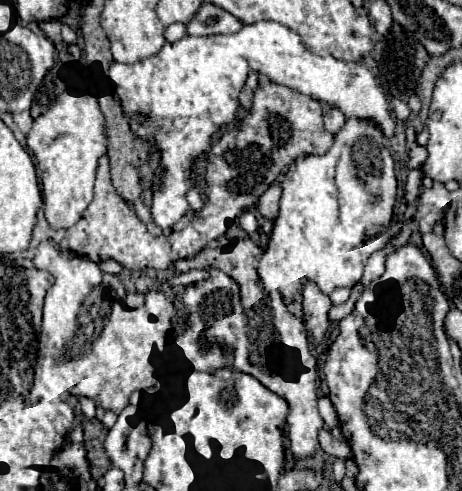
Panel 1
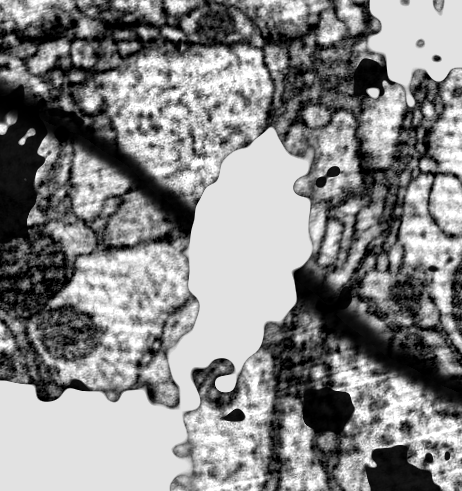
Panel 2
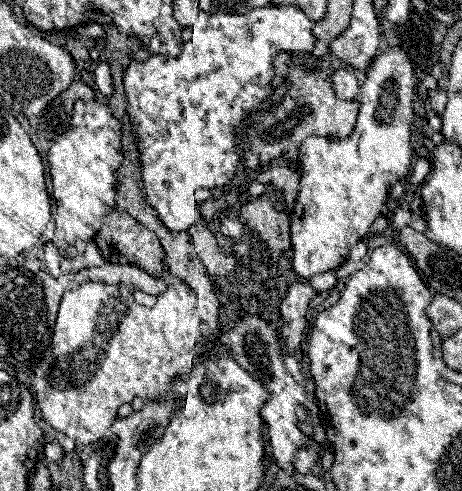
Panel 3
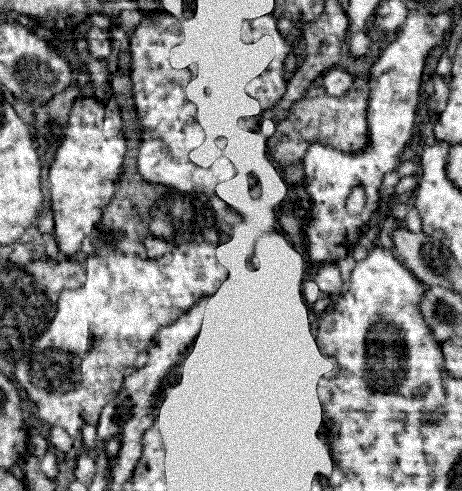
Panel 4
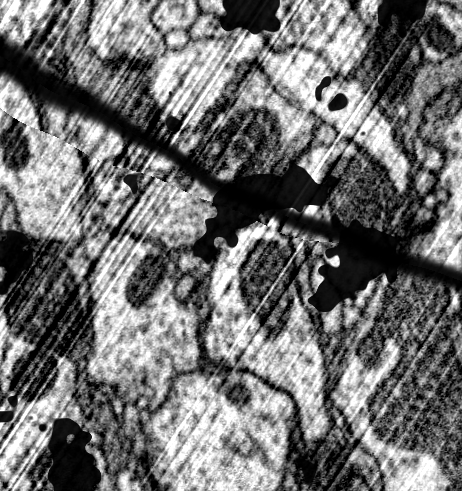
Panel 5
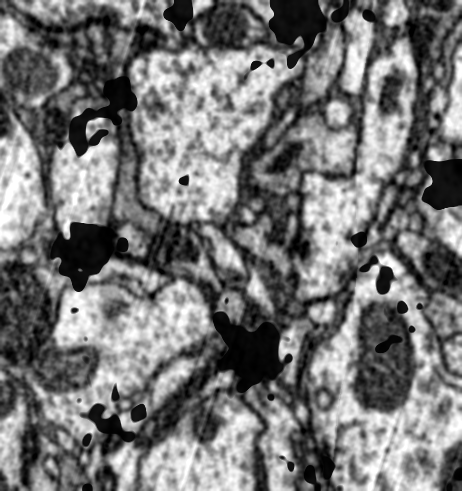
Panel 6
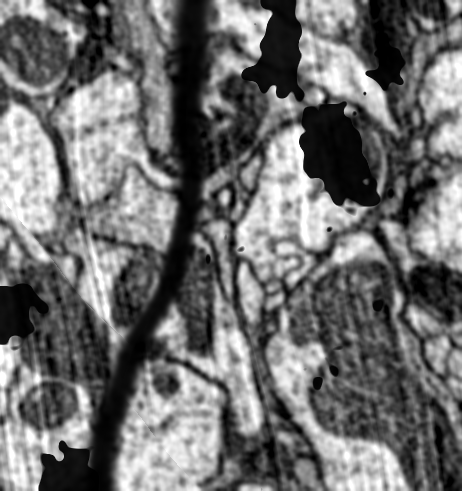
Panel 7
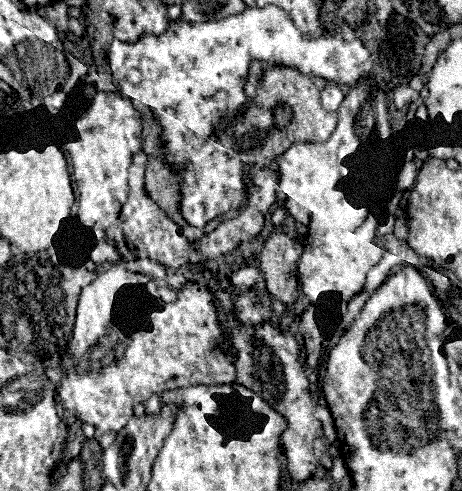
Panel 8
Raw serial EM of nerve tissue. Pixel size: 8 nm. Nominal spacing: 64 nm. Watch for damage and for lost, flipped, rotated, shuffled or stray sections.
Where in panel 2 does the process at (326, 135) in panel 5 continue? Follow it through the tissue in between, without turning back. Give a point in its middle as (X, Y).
(315, 116)

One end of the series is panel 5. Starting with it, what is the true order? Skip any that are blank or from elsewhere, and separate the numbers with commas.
5, 7, 1, 8, 3, 6, 4, 2

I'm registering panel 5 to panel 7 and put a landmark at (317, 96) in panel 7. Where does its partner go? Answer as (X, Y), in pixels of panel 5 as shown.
(328, 129)

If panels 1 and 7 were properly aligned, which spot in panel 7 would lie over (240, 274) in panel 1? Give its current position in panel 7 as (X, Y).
(213, 246)

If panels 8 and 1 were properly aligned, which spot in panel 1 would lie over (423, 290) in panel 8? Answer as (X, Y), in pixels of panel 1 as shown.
(424, 273)

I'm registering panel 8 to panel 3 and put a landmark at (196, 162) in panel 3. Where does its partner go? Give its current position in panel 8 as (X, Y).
(211, 188)

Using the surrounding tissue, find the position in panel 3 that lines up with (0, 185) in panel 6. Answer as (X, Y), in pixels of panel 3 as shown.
(0, 187)

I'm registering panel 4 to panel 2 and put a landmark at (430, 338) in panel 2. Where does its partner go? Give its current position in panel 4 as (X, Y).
(452, 294)

